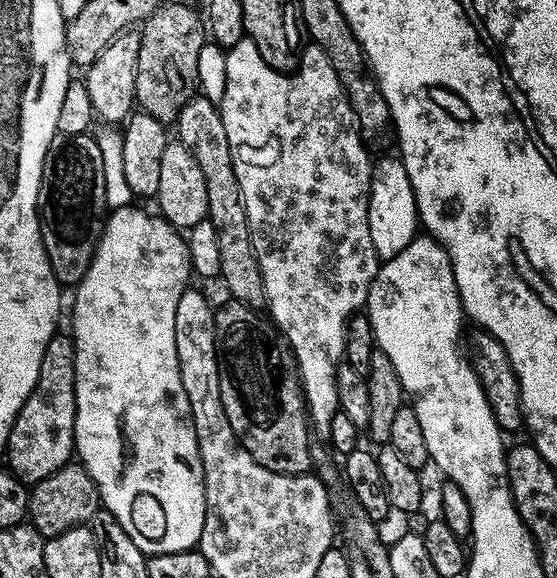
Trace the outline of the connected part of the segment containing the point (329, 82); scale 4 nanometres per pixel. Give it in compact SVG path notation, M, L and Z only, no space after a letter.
M248 38L235 42L226 51L227 86L223 90L220 102L223 130L227 130L227 142L231 146L235 178L239 178L239 190L243 198L243 206L247 210L247 226L251 234L251 242L255 250L255 258L259 262L259 270L263 274L263 290L265 291L265 308L267 316L275 325L278 333L289 346L289 351L297 359L297 371L301 373L301 389L305 391L305 402L314 431L318 437L328 437L331 430L331 418L339 411L339 394L337 393L337 365L342 363L345 354L345 330L354 314L366 307L369 298L369 287L377 276L379 259L371 244L370 227L368 225L369 191L372 184L374 165L369 160L370 149L361 143L361 131L357 128L357 119L351 110L349 100L345 97L343 86L339 83L335 70L317 44L310 43L304 49L299 60L299 70L292 74L277 72L259 54L255 42Z

